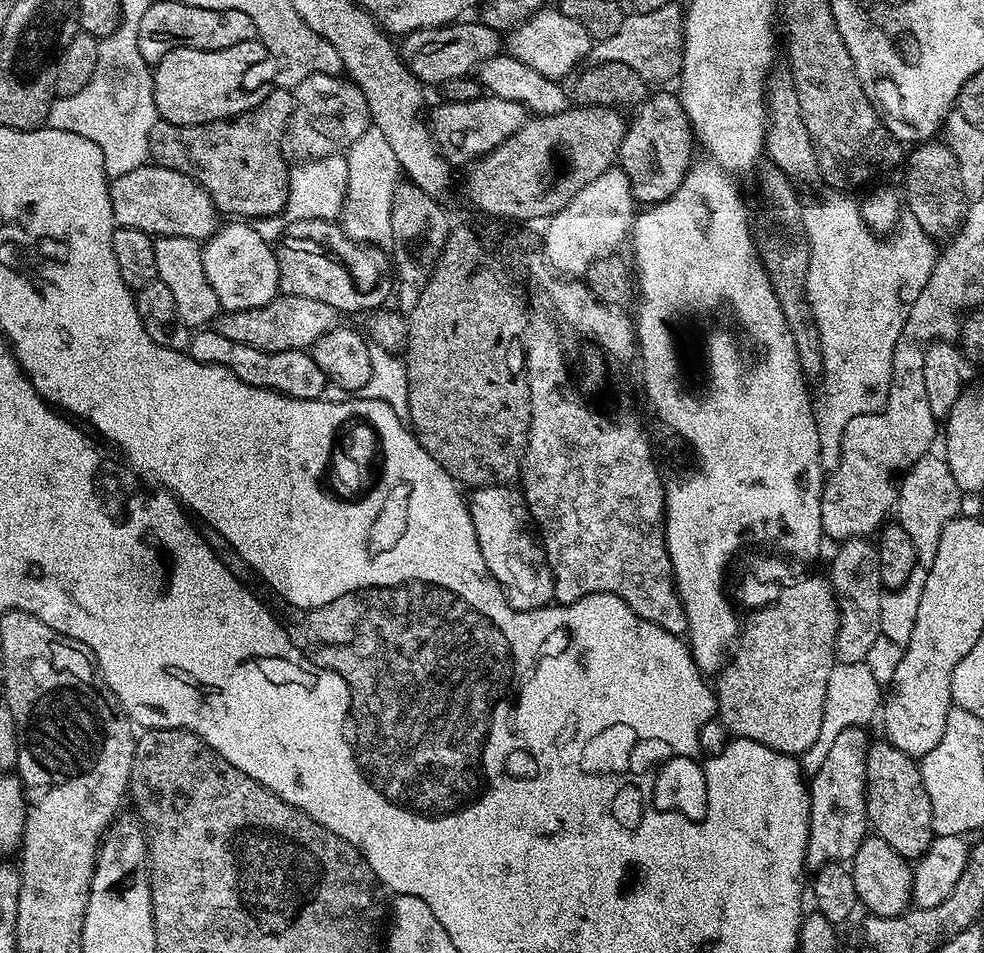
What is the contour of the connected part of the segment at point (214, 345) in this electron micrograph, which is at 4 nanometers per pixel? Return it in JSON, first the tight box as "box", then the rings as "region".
{"box":[187,326,326,400],"region":[[[212,326],[193,331],[187,353],[203,364],[217,364],[230,370],[230,374],[242,378],[242,382],[251,388],[269,388],[290,398],[319,400],[326,387],[324,372],[307,351],[298,348],[281,352],[254,350],[254,346],[242,346],[242,342],[233,342],[223,334],[218,334]]]}

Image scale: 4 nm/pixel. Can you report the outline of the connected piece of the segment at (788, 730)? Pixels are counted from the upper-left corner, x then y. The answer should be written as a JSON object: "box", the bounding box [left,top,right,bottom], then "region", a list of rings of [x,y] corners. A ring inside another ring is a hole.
{"box":[714,576,840,758],"region":[[[808,576],[789,588],[787,585],[777,602],[749,611],[747,615],[744,633],[741,636],[739,633],[730,659],[715,677],[716,684],[714,680],[718,720],[732,731],[733,737],[762,742],[776,752],[800,758],[817,741],[823,724],[827,679],[838,663],[836,635],[840,625],[840,609],[833,581],[824,576]]]}

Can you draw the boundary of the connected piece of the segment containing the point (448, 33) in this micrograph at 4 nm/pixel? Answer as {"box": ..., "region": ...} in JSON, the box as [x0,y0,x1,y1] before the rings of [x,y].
{"box":[399,22,502,86],"region":[[[453,22],[442,24],[439,28],[419,28],[407,33],[404,41],[399,41],[400,59],[412,71],[421,85],[437,84],[443,86],[449,80],[459,80],[473,73],[482,62],[501,55],[502,36],[490,26],[479,22],[464,24]]]}

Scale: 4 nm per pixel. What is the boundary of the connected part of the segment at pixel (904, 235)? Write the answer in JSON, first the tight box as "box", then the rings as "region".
{"box":[800,195,938,470],"region":[[[828,195],[832,196],[826,197],[821,204],[803,205],[800,227],[804,237],[808,239],[810,253],[804,279],[804,294],[811,318],[818,326],[824,363],[824,393],[820,400],[818,396],[818,403],[814,408],[820,443],[820,464],[826,470],[831,470],[840,461],[842,434],[850,418],[881,411],[888,403],[894,346],[898,342],[898,334],[902,334],[902,326],[906,326],[906,318],[914,302],[918,302],[918,294],[922,294],[922,286],[926,286],[934,270],[938,244],[925,234],[922,226],[918,226],[918,218],[910,214],[899,217],[898,223],[887,237],[888,244],[882,244],[878,242],[879,237],[864,223],[861,205],[848,197],[851,195]]]}

